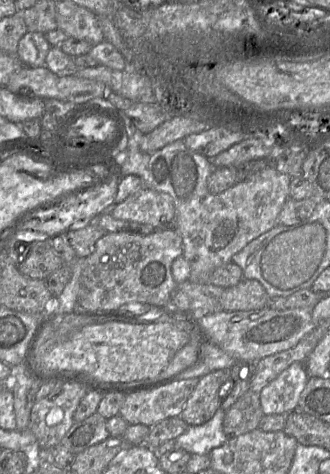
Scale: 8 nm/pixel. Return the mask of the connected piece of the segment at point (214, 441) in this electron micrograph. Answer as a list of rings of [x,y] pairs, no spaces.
[[[219,408],[206,423],[189,425],[183,434],[175,438],[177,447],[190,454],[209,455],[212,449],[222,446],[227,441],[223,430],[225,412]]]

